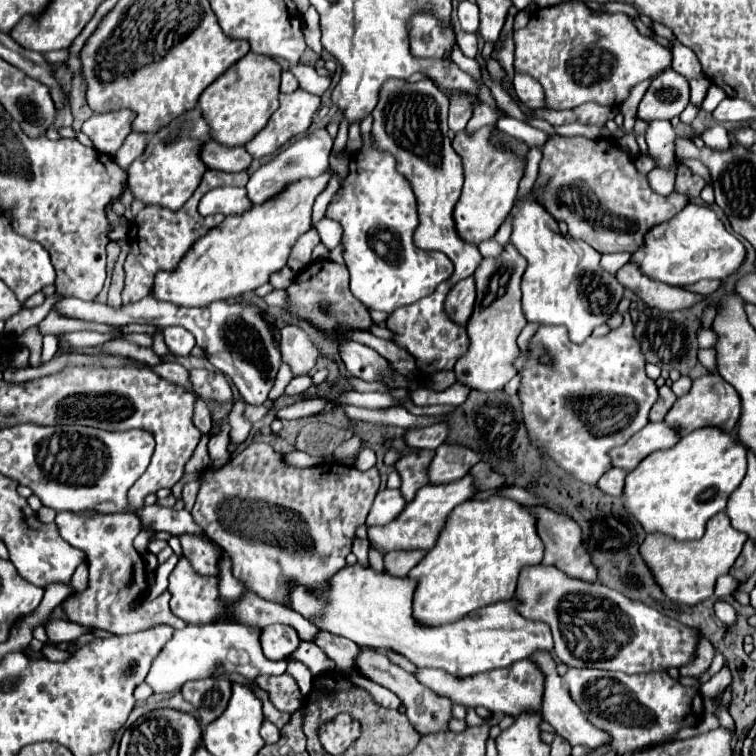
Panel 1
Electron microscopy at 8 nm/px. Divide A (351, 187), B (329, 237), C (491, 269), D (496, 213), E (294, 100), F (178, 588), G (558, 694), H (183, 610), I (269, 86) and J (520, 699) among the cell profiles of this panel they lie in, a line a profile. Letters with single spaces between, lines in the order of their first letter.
A
B
C
D
E
F H
G
I
J

